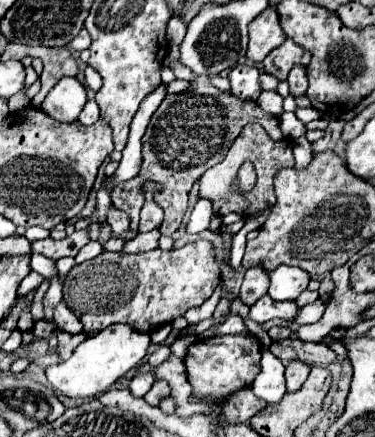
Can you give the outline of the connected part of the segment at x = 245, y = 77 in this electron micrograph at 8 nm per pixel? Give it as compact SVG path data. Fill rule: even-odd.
M242 64L236 66L230 76L230 86L232 86L232 94L242 98L242 100L258 100L258 94L262 92L262 84L260 84L260 70L250 66L250 64Z

